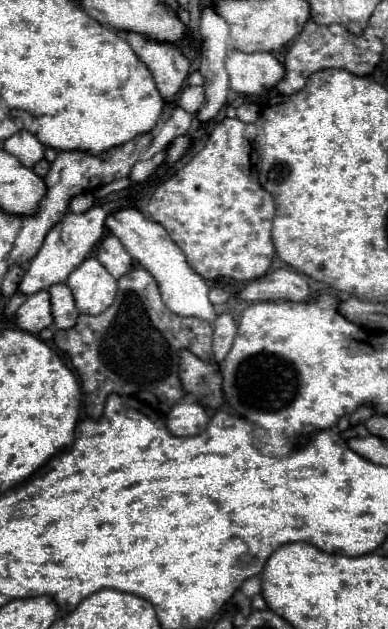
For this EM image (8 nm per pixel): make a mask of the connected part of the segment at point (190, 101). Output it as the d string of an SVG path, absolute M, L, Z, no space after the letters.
M184 87L180 91L180 99L178 99L178 105L188 111L188 113L196 113L200 109L204 101L204 87Z

